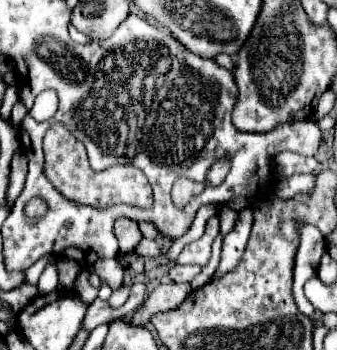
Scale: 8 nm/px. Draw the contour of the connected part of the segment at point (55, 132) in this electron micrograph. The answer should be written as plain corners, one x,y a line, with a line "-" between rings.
52,125
48,129
43,140
43,150
46,177
68,199
78,201
78,203
98,205
98,207
106,207
114,203
128,203
128,205
138,205
138,207
152,205
150,183
140,169
132,165
116,165
104,173
94,173
88,165
84,145
64,125

